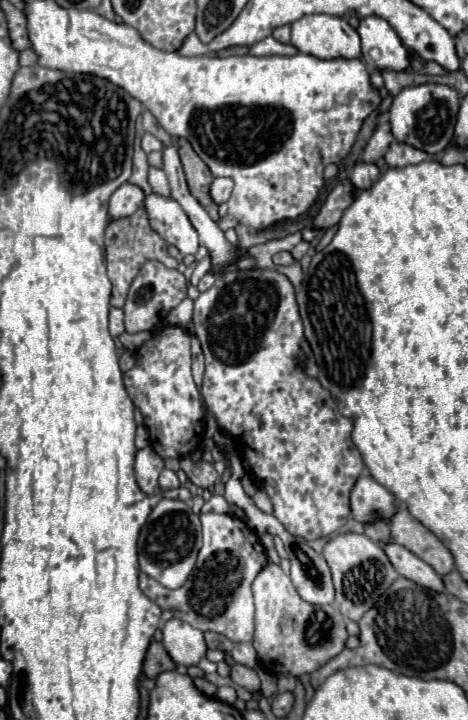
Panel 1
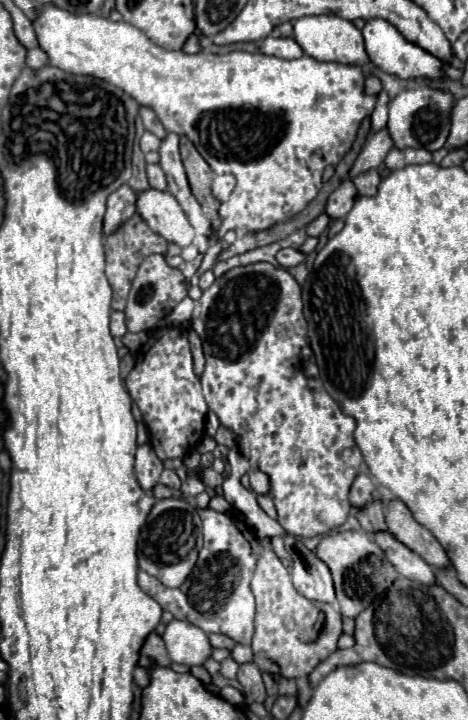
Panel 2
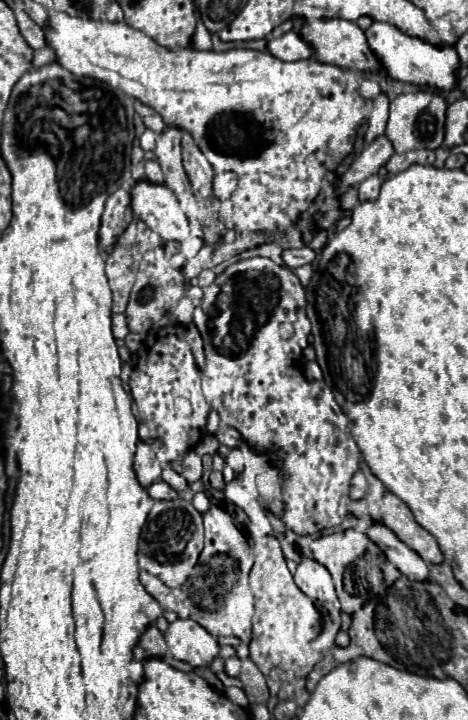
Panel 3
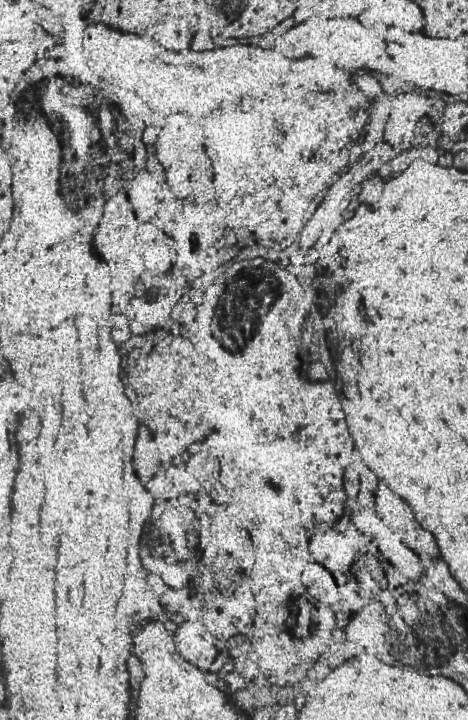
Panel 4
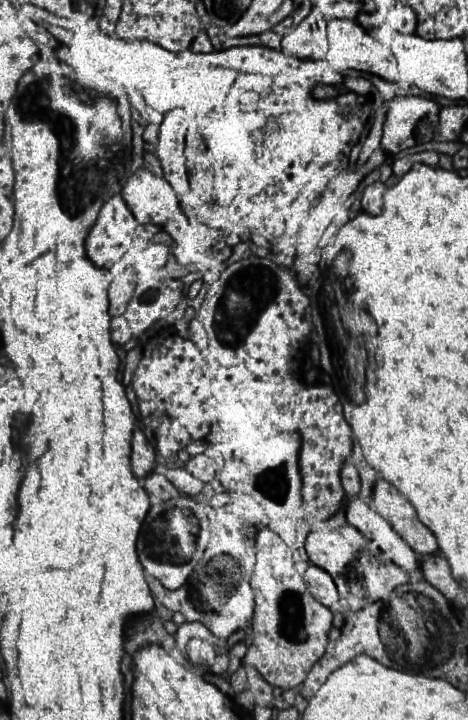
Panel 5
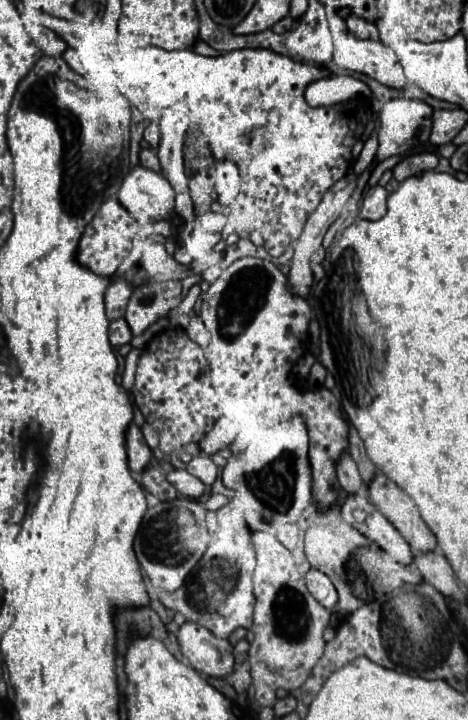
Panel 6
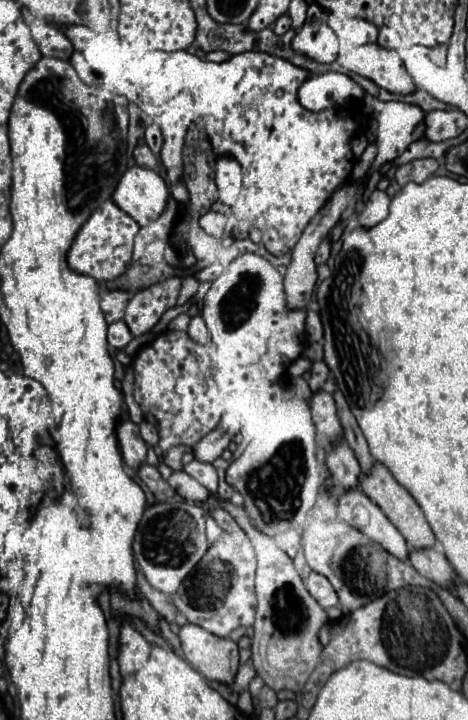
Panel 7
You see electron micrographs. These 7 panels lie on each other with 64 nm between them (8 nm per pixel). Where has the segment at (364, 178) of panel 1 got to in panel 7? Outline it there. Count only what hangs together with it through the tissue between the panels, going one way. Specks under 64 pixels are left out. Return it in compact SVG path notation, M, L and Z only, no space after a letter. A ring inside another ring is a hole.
M374 190L372 196L368 198L364 210L360 212L360 226L376 226L380 220L384 220L388 216L388 204L390 204L390 198L386 192L382 190Z

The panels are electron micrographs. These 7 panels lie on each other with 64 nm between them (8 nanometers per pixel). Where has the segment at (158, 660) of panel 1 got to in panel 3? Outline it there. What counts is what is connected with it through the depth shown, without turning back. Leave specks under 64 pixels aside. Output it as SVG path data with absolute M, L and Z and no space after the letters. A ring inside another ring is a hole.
M152 626L152 628L146 628L144 636L140 636L134 648L134 660L144 662L152 658L164 658L166 652L168 652L168 646L166 646L164 634L156 626Z

